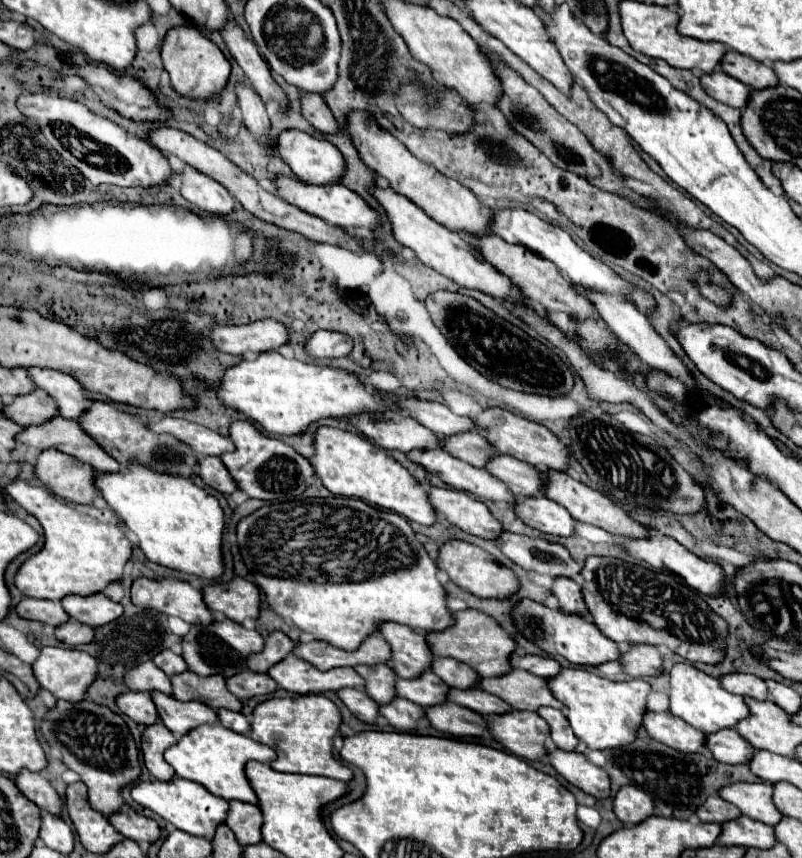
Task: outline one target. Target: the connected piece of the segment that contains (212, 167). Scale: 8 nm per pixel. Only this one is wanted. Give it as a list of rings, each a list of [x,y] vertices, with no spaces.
[[[159,127],[159,129],[153,129],[149,133],[149,141],[153,145],[157,145],[159,151],[163,153],[169,153],[169,155],[175,155],[179,157],[183,163],[199,169],[201,173],[213,177],[215,181],[219,181],[249,213],[253,213],[255,217],[263,219],[263,221],[269,221],[269,223],[275,223],[283,229],[291,229],[291,231],[297,231],[301,235],[305,235],[307,239],[311,241],[321,241],[321,243],[329,243],[329,245],[337,245],[337,247],[343,247],[347,241],[349,241],[349,235],[343,233],[343,229],[339,227],[333,227],[329,223],[325,223],[323,219],[315,219],[315,215],[305,215],[305,211],[299,211],[297,207],[291,207],[289,203],[283,203],[283,199],[279,199],[275,193],[263,189],[251,175],[243,173],[237,165],[233,165],[227,157],[223,157],[217,149],[209,147],[207,143],[201,143],[197,141],[195,137],[179,131],[179,129],[173,129],[173,127]]]

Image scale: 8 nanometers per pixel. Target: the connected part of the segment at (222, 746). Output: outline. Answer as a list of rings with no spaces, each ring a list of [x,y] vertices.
[[[219,723],[215,727],[197,727],[195,731],[191,731],[191,735],[183,735],[183,739],[179,739],[173,747],[165,751],[165,761],[173,767],[177,777],[195,781],[203,785],[209,793],[225,801],[243,801],[253,805],[257,805],[259,799],[245,775],[245,765],[247,761],[271,763],[271,759],[275,759],[275,751],[271,747],[263,747],[261,743],[255,743],[251,737],[225,729]]]

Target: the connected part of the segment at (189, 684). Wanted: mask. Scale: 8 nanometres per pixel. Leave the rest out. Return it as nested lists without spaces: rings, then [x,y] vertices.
[[[185,671],[183,675],[177,675],[171,679],[173,685],[173,697],[179,701],[201,701],[209,705],[211,709],[229,709],[229,711],[241,711],[243,703],[229,693],[225,679],[203,679],[195,675],[193,671]]]

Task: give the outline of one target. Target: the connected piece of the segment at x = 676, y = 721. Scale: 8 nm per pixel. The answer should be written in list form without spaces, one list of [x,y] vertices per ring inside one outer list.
[[[647,711],[643,727],[655,741],[661,741],[675,751],[701,753],[705,749],[705,733],[671,713]]]

